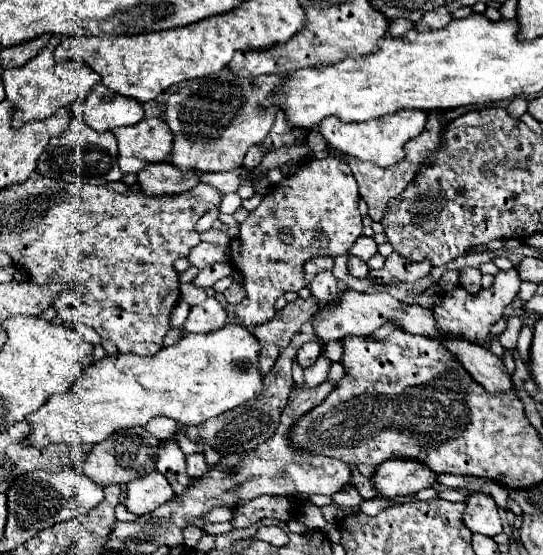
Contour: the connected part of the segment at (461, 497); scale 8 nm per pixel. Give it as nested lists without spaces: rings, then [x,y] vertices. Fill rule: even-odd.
[[[450,489],[444,492],[440,492],[438,498],[448,500],[451,502],[466,502],[469,496],[470,493],[465,489],[460,491],[455,489]]]

